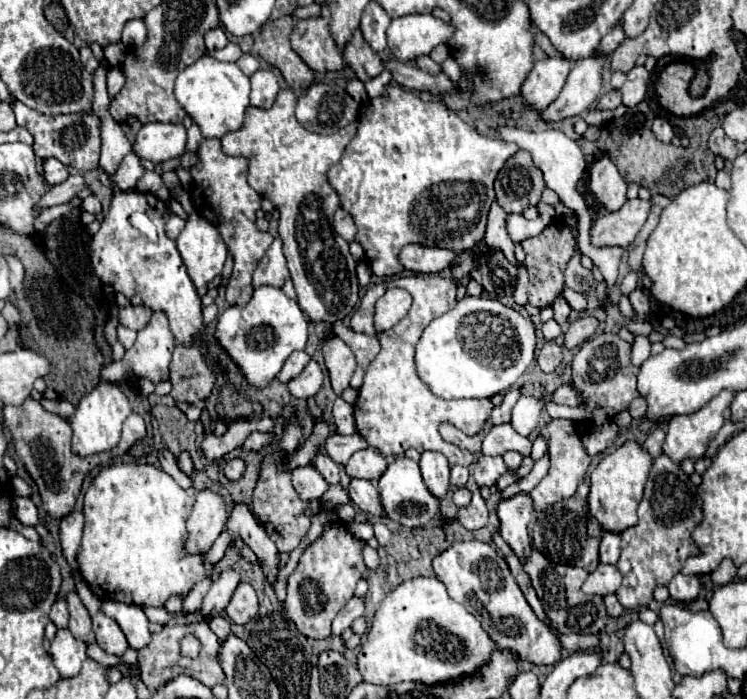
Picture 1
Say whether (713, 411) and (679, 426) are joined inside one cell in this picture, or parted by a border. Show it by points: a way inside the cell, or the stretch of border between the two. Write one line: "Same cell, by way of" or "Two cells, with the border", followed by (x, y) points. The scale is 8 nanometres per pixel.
Same cell, by way of (689, 435)

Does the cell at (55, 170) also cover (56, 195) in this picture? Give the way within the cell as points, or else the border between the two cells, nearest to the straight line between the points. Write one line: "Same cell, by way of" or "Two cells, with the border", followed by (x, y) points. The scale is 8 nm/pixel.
Two cells, with the border (49, 187), (54, 187), (55, 185), (59, 185), (59, 183), (63, 183), (63, 181), (66, 181), (69, 178), (69, 175), (72, 172)

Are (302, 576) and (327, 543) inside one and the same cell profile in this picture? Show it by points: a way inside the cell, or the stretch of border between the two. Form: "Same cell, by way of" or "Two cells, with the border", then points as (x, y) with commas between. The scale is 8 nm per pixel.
Same cell, by way of (312, 574), (327, 565)

